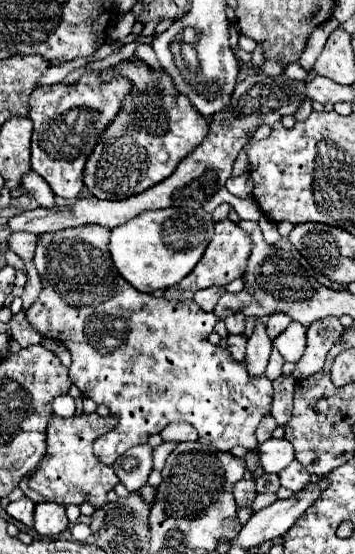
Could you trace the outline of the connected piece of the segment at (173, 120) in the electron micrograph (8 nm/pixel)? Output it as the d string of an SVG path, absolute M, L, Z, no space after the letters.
M123 61L107 75L129 75L135 79L135 95L127 99L119 119L105 131L101 143L87 159L85 187L99 199L127 199L143 193L159 181L167 179L179 161L183 161L207 135L207 121L191 107L187 97L181 97L165 73L149 71L147 63Z

